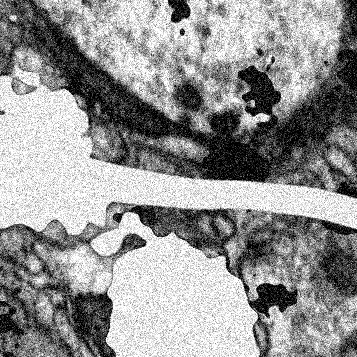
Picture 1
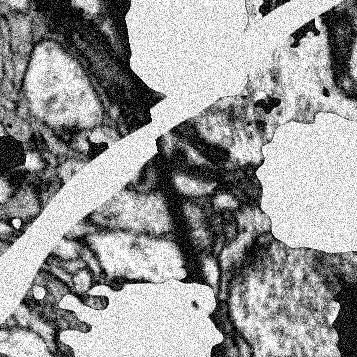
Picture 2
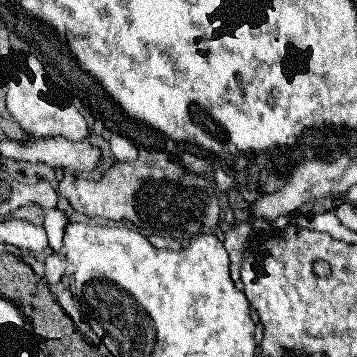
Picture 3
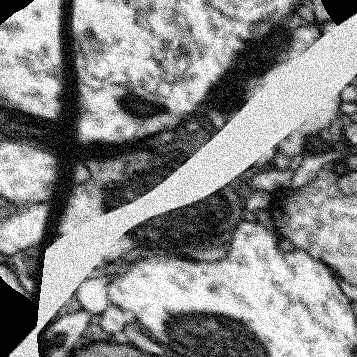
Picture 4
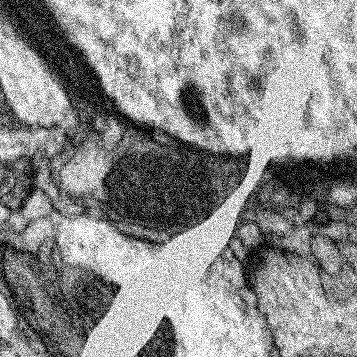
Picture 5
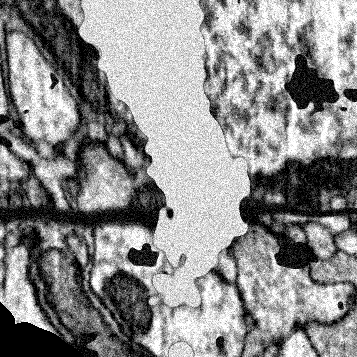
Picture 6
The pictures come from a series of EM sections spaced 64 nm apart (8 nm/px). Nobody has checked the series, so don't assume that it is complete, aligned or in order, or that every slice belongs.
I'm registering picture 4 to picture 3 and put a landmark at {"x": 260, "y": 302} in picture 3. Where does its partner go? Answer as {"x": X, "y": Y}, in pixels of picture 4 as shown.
{"x": 315, "y": 242}

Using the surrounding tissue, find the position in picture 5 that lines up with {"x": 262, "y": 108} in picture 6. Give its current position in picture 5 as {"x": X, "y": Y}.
{"x": 244, "y": 84}

